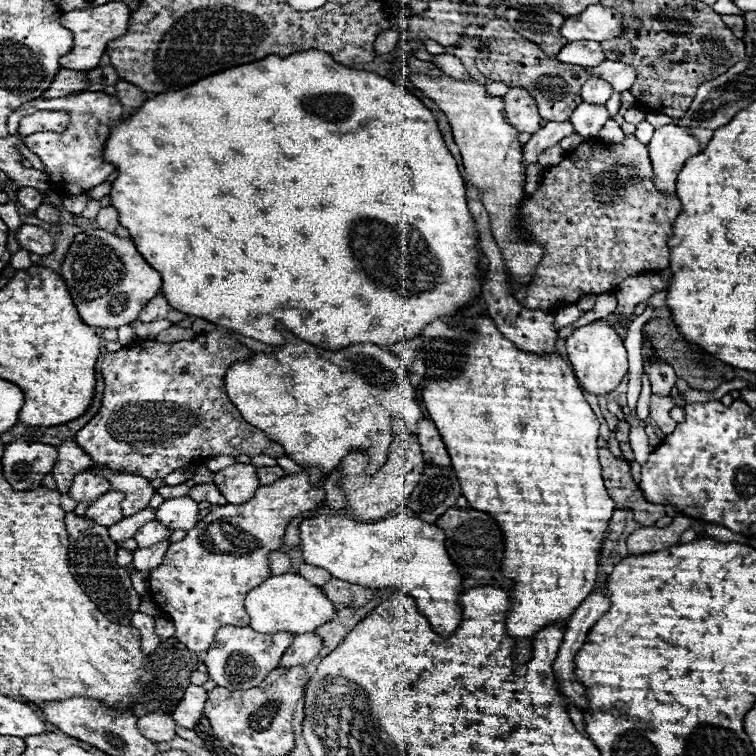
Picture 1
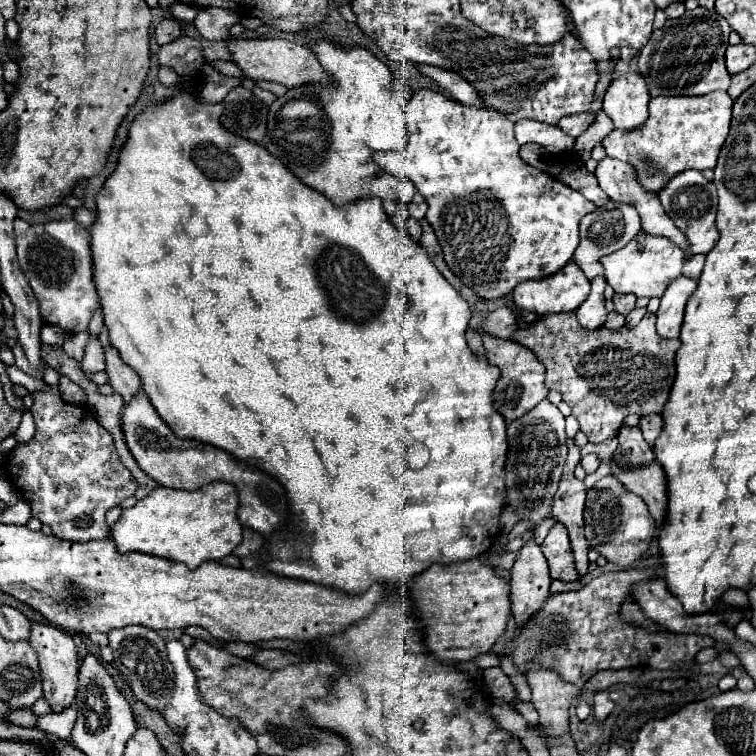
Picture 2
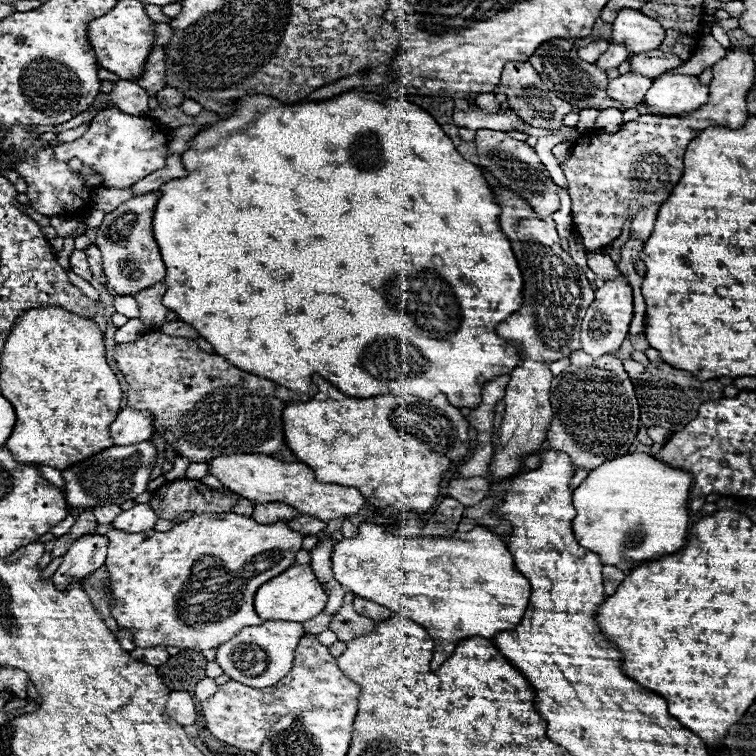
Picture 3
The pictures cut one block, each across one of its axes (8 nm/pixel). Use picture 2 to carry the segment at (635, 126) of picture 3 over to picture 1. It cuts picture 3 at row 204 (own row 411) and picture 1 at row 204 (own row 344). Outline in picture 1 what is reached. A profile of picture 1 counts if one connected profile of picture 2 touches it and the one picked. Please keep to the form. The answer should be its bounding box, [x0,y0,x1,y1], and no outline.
[514,134,680,310]

